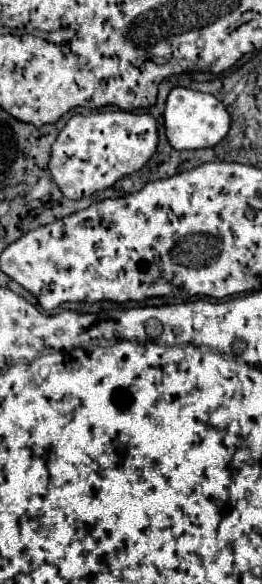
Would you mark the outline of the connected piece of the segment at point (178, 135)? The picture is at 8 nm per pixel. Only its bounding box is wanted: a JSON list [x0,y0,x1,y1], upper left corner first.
[163,86,231,150]

